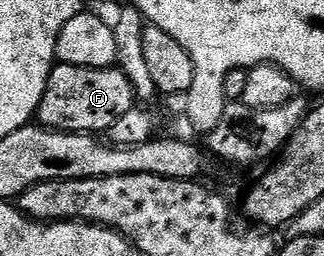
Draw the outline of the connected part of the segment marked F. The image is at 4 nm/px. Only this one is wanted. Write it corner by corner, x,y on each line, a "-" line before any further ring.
54,65
49,73
43,100
35,115
40,125
50,130
66,130
76,134
104,135
115,120
135,109
135,95
131,80
119,68
83,68
82,66

